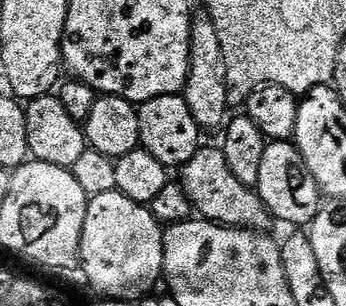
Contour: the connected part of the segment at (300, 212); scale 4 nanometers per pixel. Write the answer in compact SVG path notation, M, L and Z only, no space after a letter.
M269 141L264 147L262 156L262 172L255 189L272 213L273 219L284 222L293 222L293 227L307 227L316 219L322 205L322 191L318 180L310 172L302 152L291 141Z

